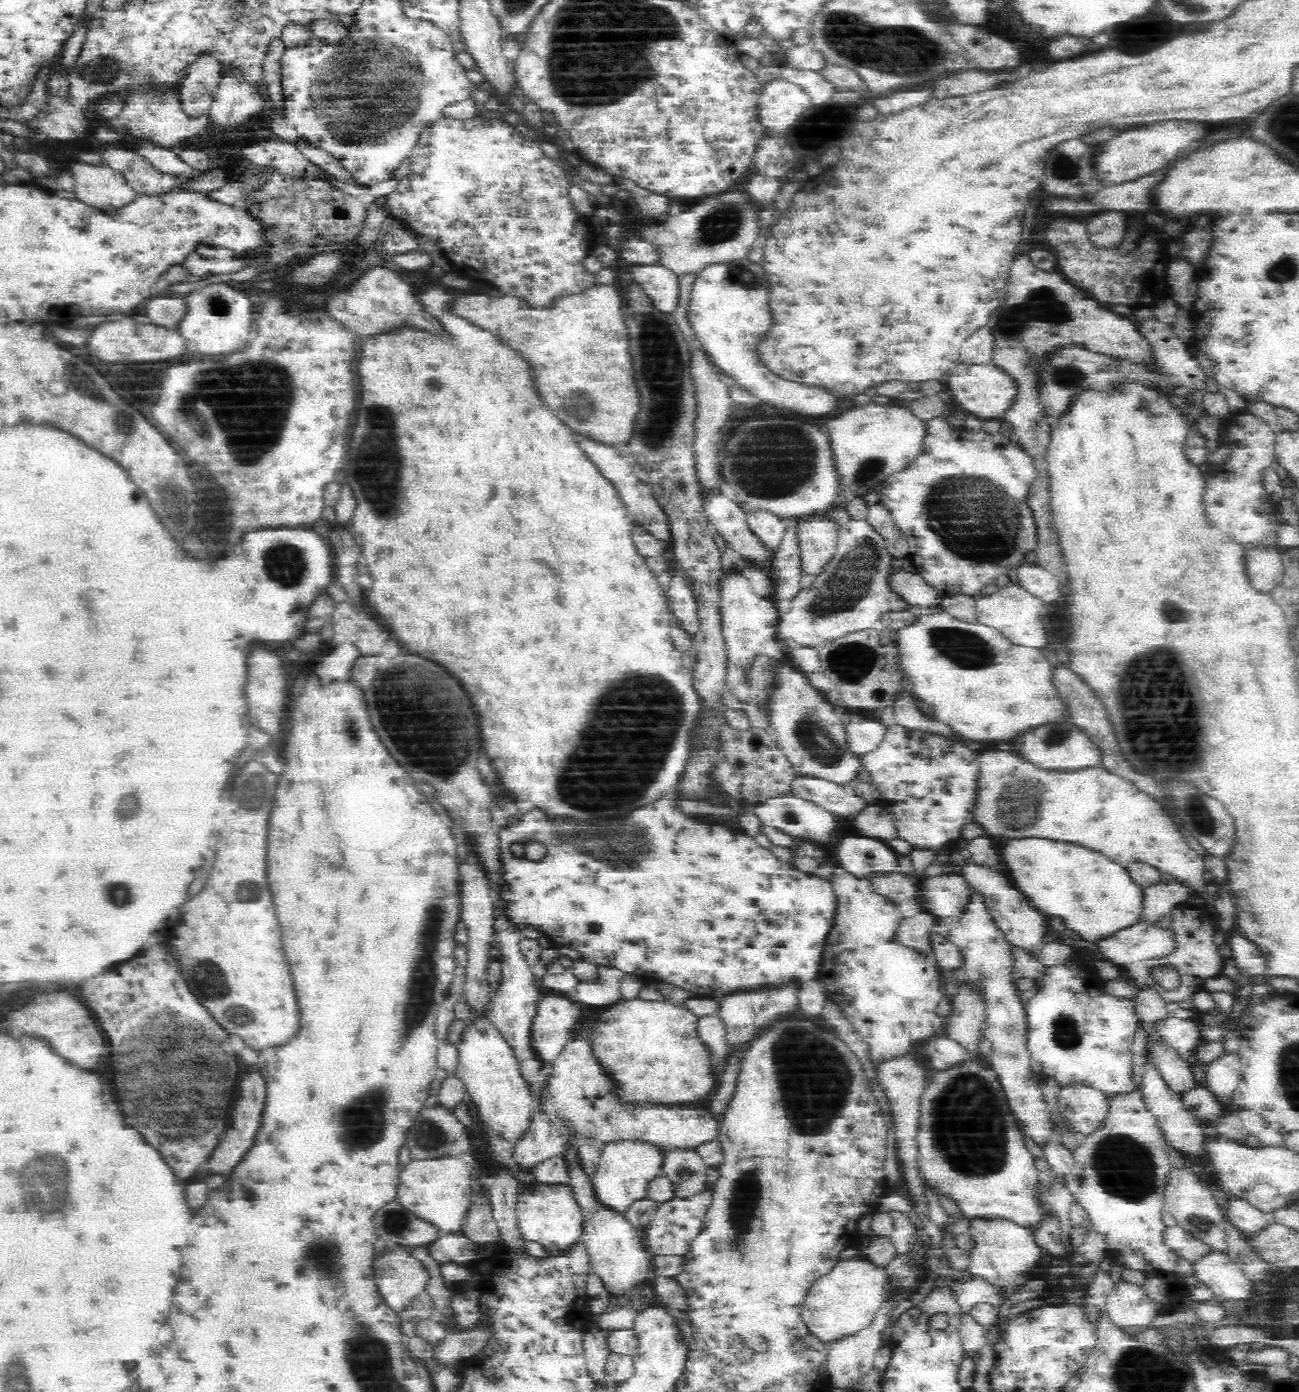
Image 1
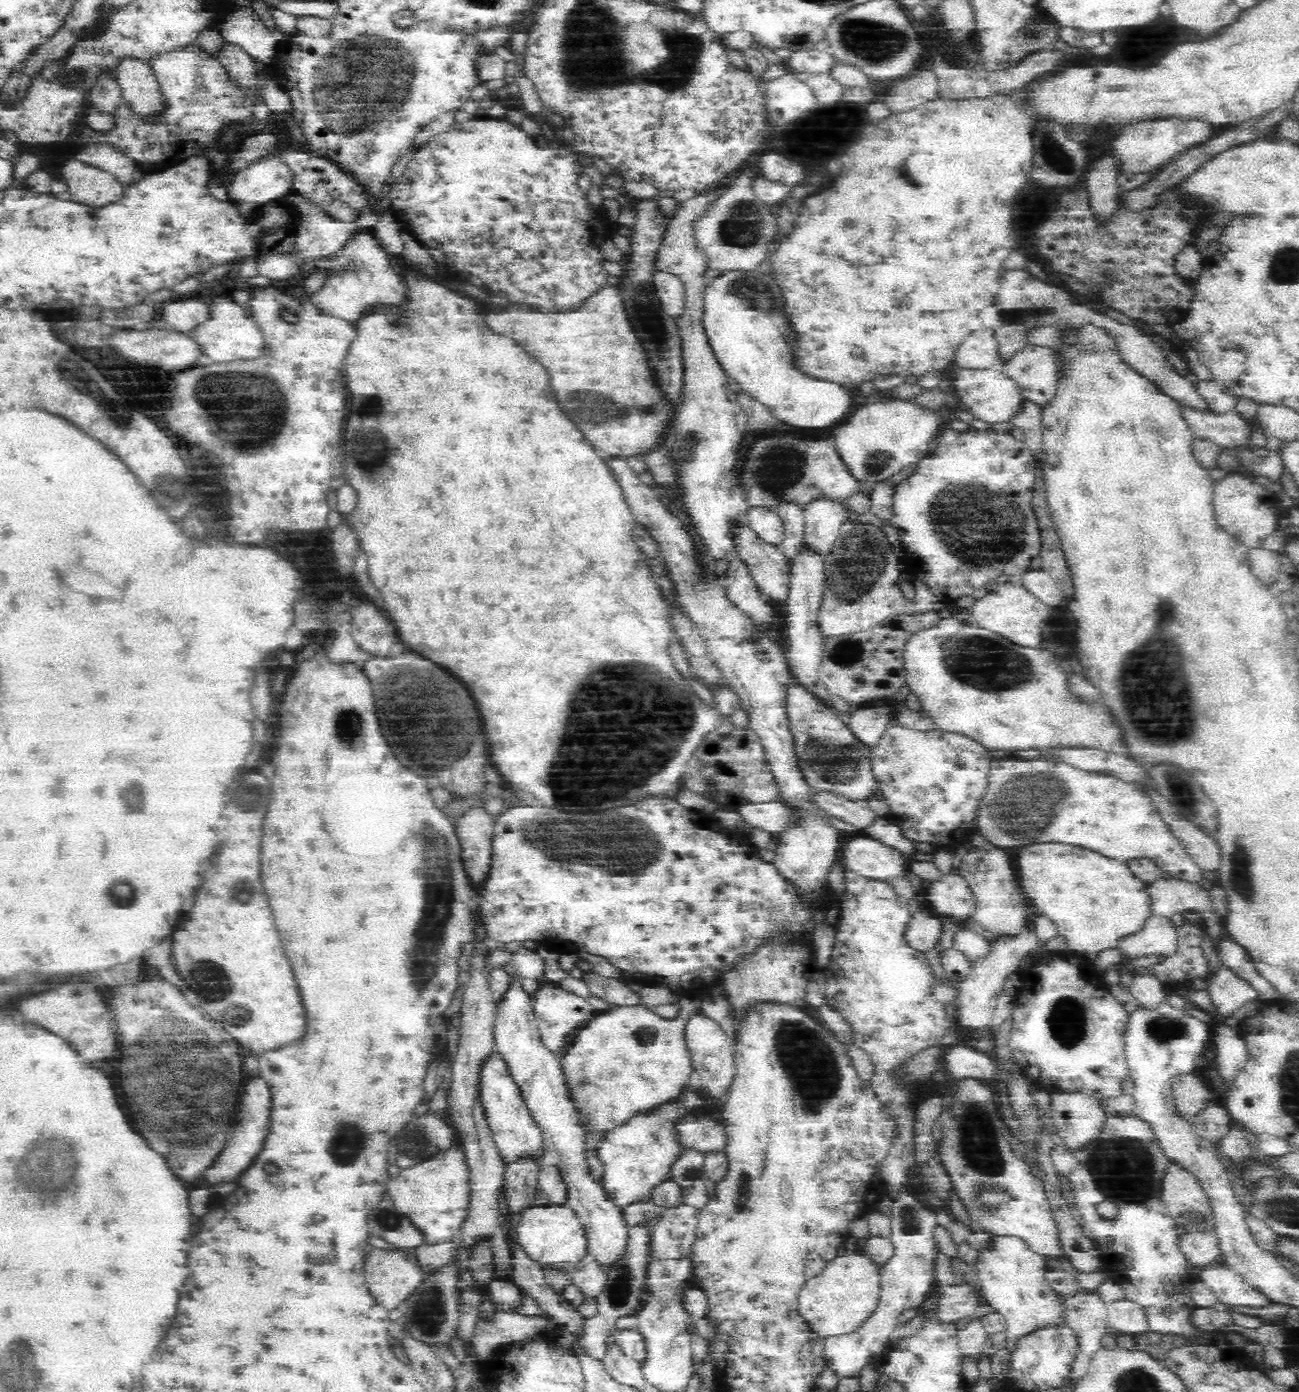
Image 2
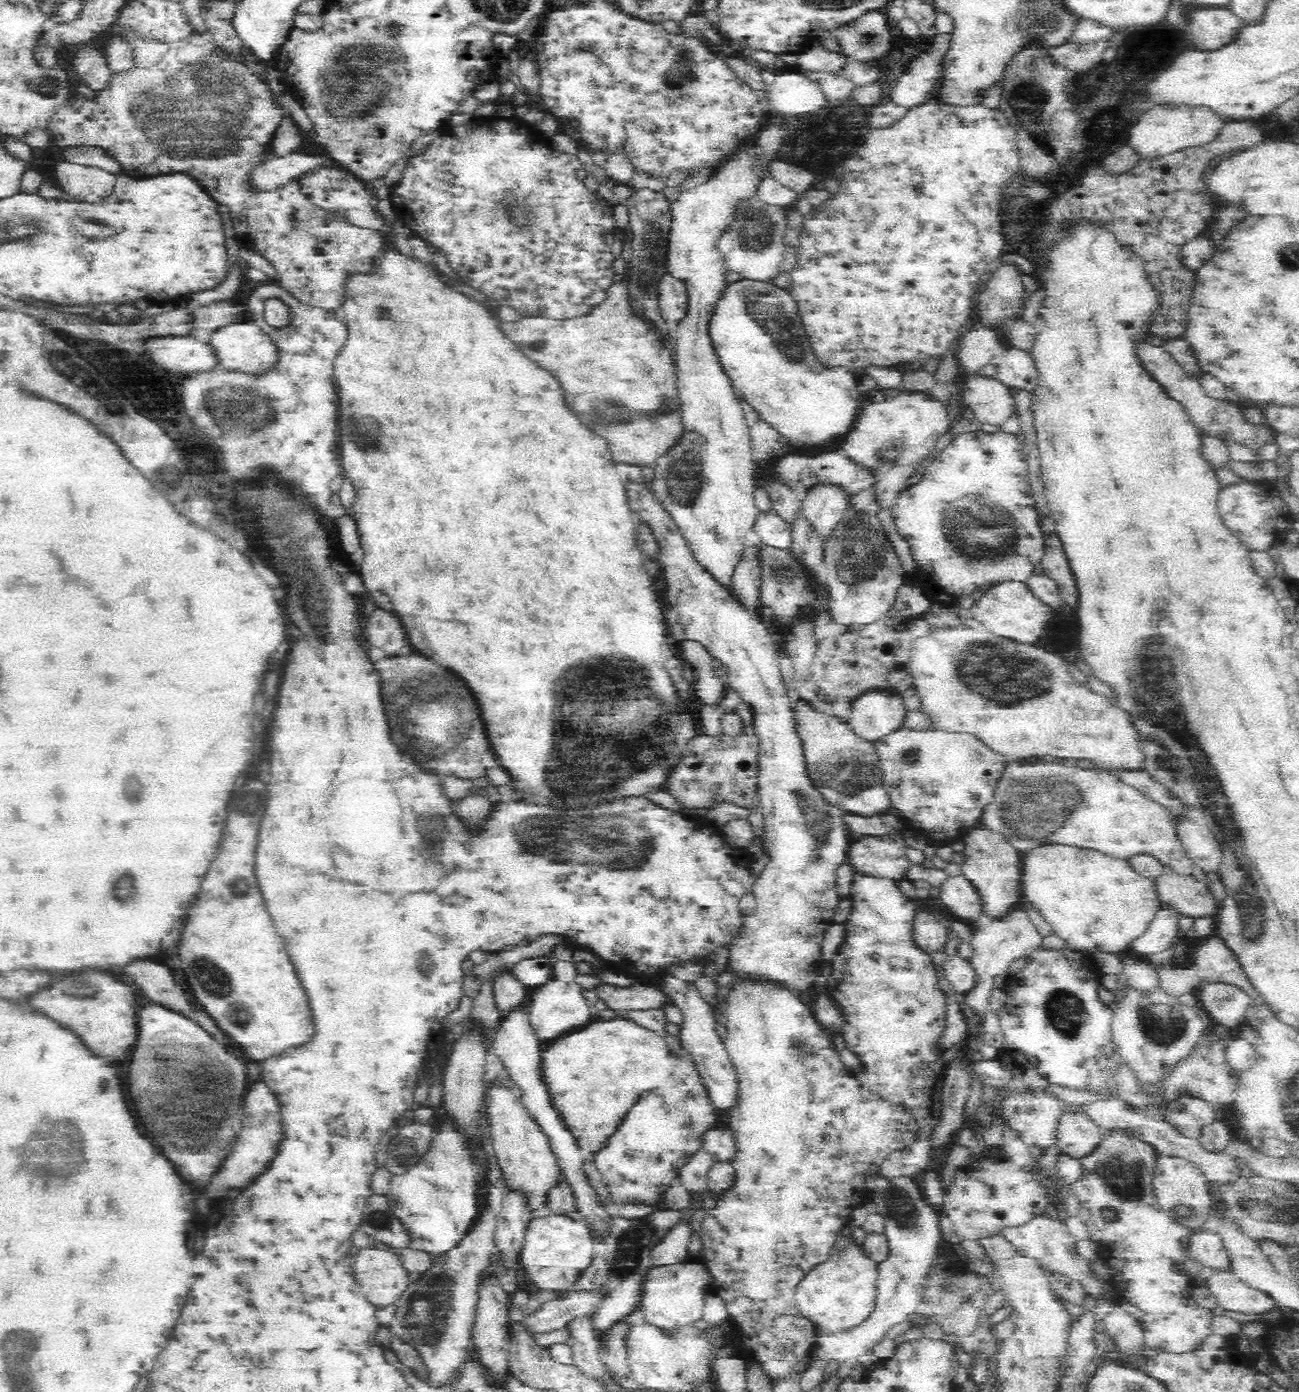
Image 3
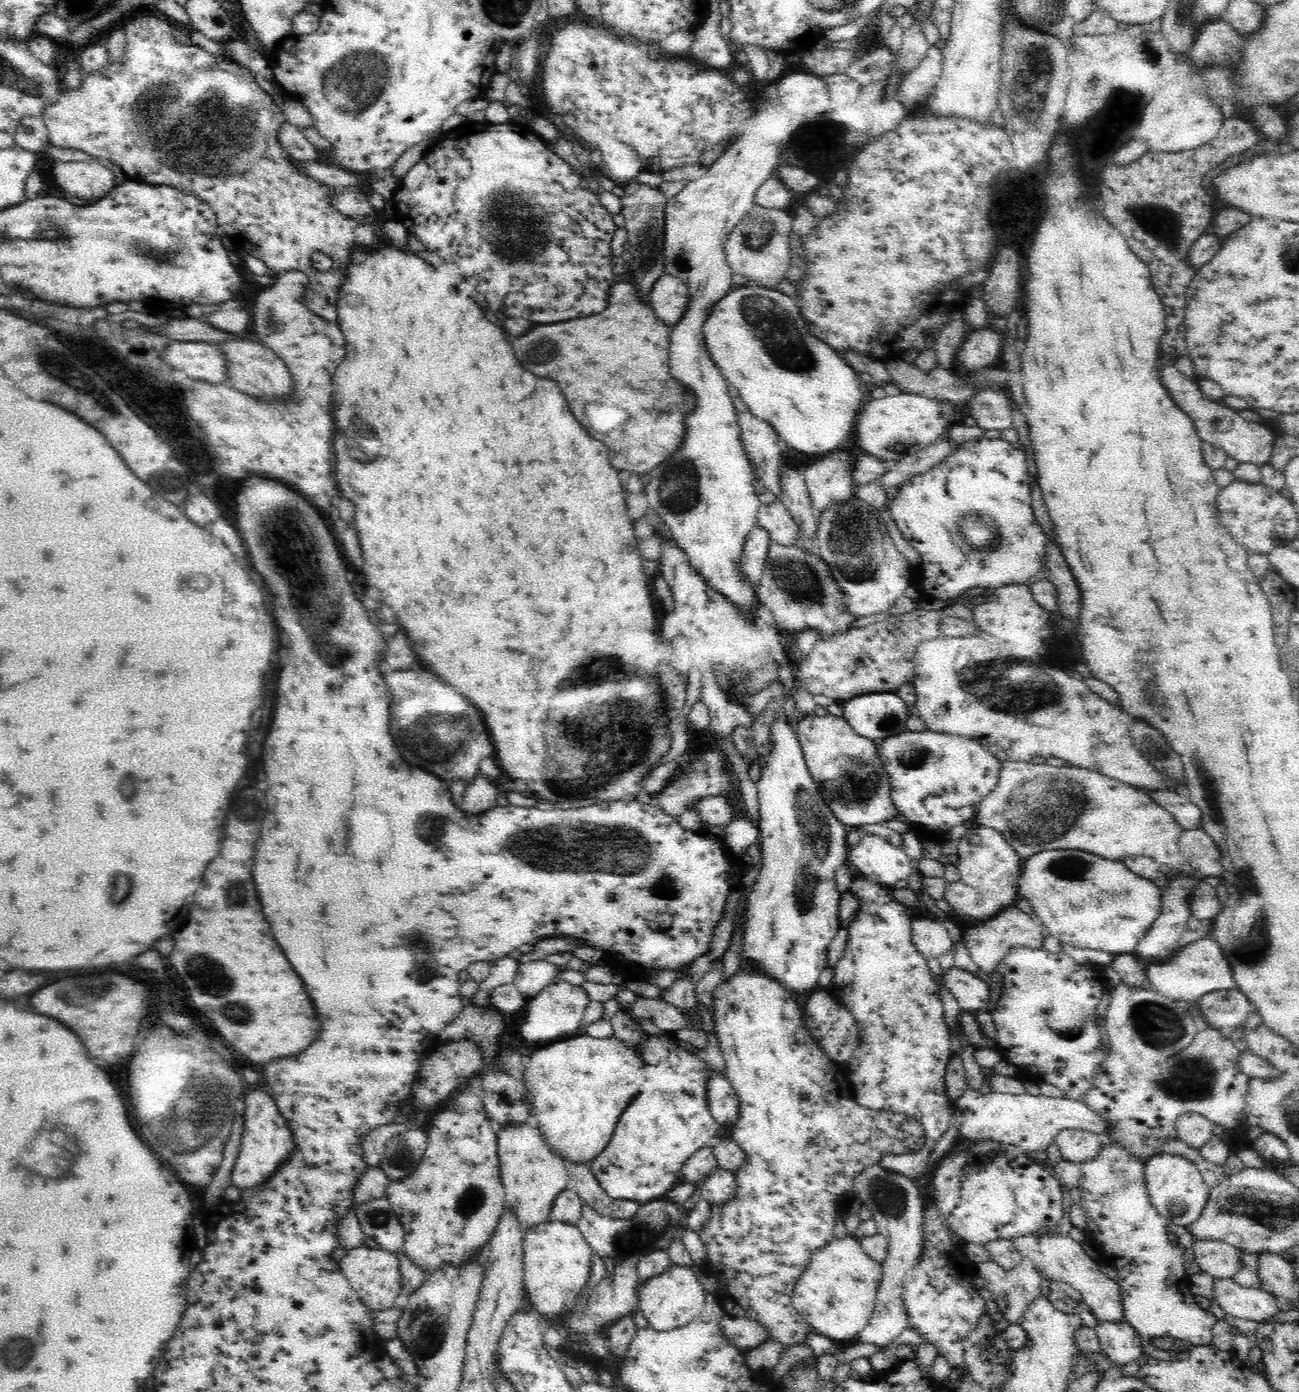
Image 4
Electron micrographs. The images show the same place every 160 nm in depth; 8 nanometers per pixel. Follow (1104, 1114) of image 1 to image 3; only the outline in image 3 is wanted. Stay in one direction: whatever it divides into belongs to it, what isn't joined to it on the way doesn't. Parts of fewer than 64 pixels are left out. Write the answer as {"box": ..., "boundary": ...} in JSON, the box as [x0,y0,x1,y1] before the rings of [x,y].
{"box":[1053,1121,1104,1160],"boundary":[[[1068,1121],[1060,1125],[1058,1131],[1053,1155],[1078,1160],[1098,1152],[1104,1138],[1092,1125],[1068,1124]]]}

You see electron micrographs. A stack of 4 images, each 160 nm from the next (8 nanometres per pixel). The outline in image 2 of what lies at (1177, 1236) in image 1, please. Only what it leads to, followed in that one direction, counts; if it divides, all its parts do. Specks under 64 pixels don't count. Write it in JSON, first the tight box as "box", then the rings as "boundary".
{"box":[1178,1231,1223,1271],"boundary":[[[1216,1231],[1186,1232],[1179,1238],[1178,1246],[1195,1271],[1222,1262],[1223,1252]]]}

